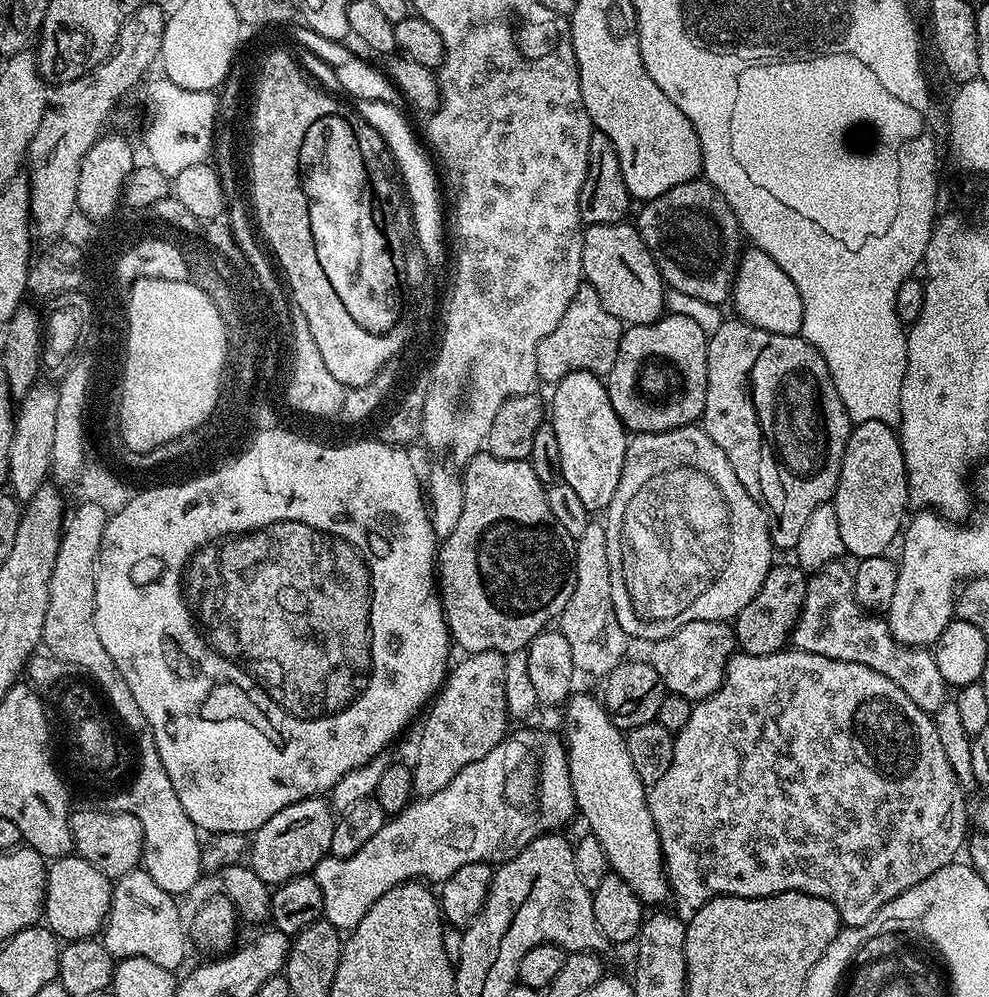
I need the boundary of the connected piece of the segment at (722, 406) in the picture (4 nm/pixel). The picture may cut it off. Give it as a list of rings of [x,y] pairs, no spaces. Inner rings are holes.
[[[738,318],[731,319],[725,319],[718,332],[708,339],[706,406],[700,419],[704,431],[720,446],[728,446],[728,418],[732,418],[732,390],[736,392],[734,396],[750,394],[750,384],[752,388],[756,386],[756,364],[760,364],[764,348],[768,348],[772,340],[791,340],[793,337],[764,331]],[[748,372],[752,374],[750,384]]]

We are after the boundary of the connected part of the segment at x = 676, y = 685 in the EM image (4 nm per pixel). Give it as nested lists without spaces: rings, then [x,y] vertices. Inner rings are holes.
[[[722,620],[686,622],[669,636],[663,636],[651,645],[650,663],[658,670],[658,678],[671,695],[699,702],[713,696],[722,686],[728,663],[737,655],[736,634],[731,623]]]

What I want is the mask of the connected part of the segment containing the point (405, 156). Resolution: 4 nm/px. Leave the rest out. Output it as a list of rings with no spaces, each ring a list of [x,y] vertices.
[[[365,100],[361,101],[356,109],[359,115],[379,134],[382,142],[392,140],[392,144],[385,145],[385,149],[396,160],[409,207],[412,206],[412,218],[416,222],[415,239],[423,241],[423,248],[428,248],[428,252],[424,253],[430,256],[430,260],[439,260],[443,265],[447,261],[448,254],[443,250],[444,232],[442,222],[444,220],[444,210],[442,208],[440,184],[429,156],[412,132],[412,124],[409,119],[400,120],[400,117],[405,113],[402,112],[396,116],[396,113],[401,109],[392,112],[394,108],[388,103]]]

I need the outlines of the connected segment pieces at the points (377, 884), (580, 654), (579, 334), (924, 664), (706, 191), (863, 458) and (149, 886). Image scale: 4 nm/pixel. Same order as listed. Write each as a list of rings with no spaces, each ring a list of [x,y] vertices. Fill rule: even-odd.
[[[520,726],[509,731],[503,742],[494,746],[490,754],[470,762],[443,788],[434,794],[413,799],[401,812],[395,813],[353,856],[327,855],[318,862],[314,870],[318,890],[322,890],[324,903],[323,919],[329,920],[335,928],[351,930],[366,918],[366,910],[399,884],[409,882],[443,882],[450,879],[462,866],[487,861],[500,847],[511,844],[523,846],[534,838],[555,833],[568,819],[577,815],[576,794],[572,779],[562,770],[562,740],[552,732],[535,732],[532,728]]]
[[[590,522],[586,530],[576,537],[576,577],[574,594],[558,617],[558,631],[570,642],[577,673],[589,672],[592,676],[607,677],[608,673],[625,659],[624,651],[630,638],[618,622],[614,610],[614,594],[610,590],[610,558],[606,554],[606,534],[600,522]]]
[[[587,282],[581,283],[574,294],[562,322],[558,324],[538,344],[536,374],[548,386],[556,383],[571,372],[592,372],[595,376],[607,377],[608,371],[614,366],[614,358],[618,358],[618,346],[624,337],[625,325],[606,306],[602,306],[602,298],[598,298],[598,290]]]
[[[844,562],[822,566],[807,581],[806,598],[790,641],[795,651],[866,666],[893,680],[923,712],[935,714],[944,705],[950,688],[942,678],[942,670],[938,670],[935,655],[927,647],[909,648],[899,644],[888,629],[887,619],[879,620],[876,617],[879,615],[869,614],[860,607],[852,593],[852,572]]]
[[[697,178],[666,190],[666,194],[647,201],[641,208],[644,209],[634,217],[634,223],[640,229],[640,236],[652,252],[652,257],[656,259],[660,277],[665,285],[702,302],[723,305],[723,300],[725,303],[729,299],[734,279],[730,264],[728,268],[728,255],[731,254],[736,239],[741,239],[742,236],[738,218],[723,196],[707,180]]]
[[[862,422],[853,427],[836,483],[831,506],[838,518],[842,546],[857,561],[883,556],[892,539],[899,537],[905,523],[904,507],[909,507],[908,475],[897,429],[886,422]]]
[[[143,867],[119,877],[112,886],[112,901],[102,929],[106,950],[117,961],[126,958],[150,958],[157,966],[175,973],[184,960],[186,924],[180,921],[177,897],[171,896]]]

